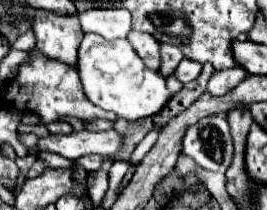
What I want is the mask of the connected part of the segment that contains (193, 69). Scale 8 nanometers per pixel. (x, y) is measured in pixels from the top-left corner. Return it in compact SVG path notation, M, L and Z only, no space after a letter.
M183 59L179 63L179 67L175 69L173 77L177 77L181 83L187 83L187 81L193 81L199 73L201 73L201 63L195 63L191 59Z

